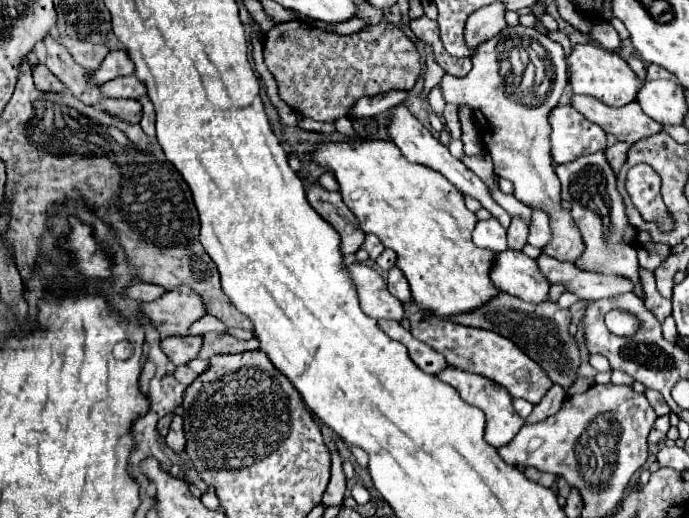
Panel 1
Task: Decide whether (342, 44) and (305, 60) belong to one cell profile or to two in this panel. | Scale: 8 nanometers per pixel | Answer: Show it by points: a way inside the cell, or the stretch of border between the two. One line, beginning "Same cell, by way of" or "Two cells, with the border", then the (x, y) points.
Same cell, by way of (323, 49)

